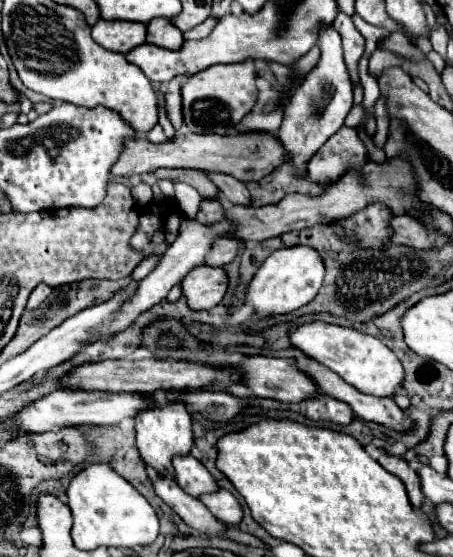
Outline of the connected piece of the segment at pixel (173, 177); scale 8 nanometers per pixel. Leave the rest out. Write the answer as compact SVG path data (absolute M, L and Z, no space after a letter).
M158 169L158 171L154 171L154 177L156 177L158 181L168 179L168 181L172 181L172 183L178 183L178 181L188 183L188 185L192 185L202 197L214 197L214 195L218 195L216 185L206 177L204 171L196 171L196 169Z

